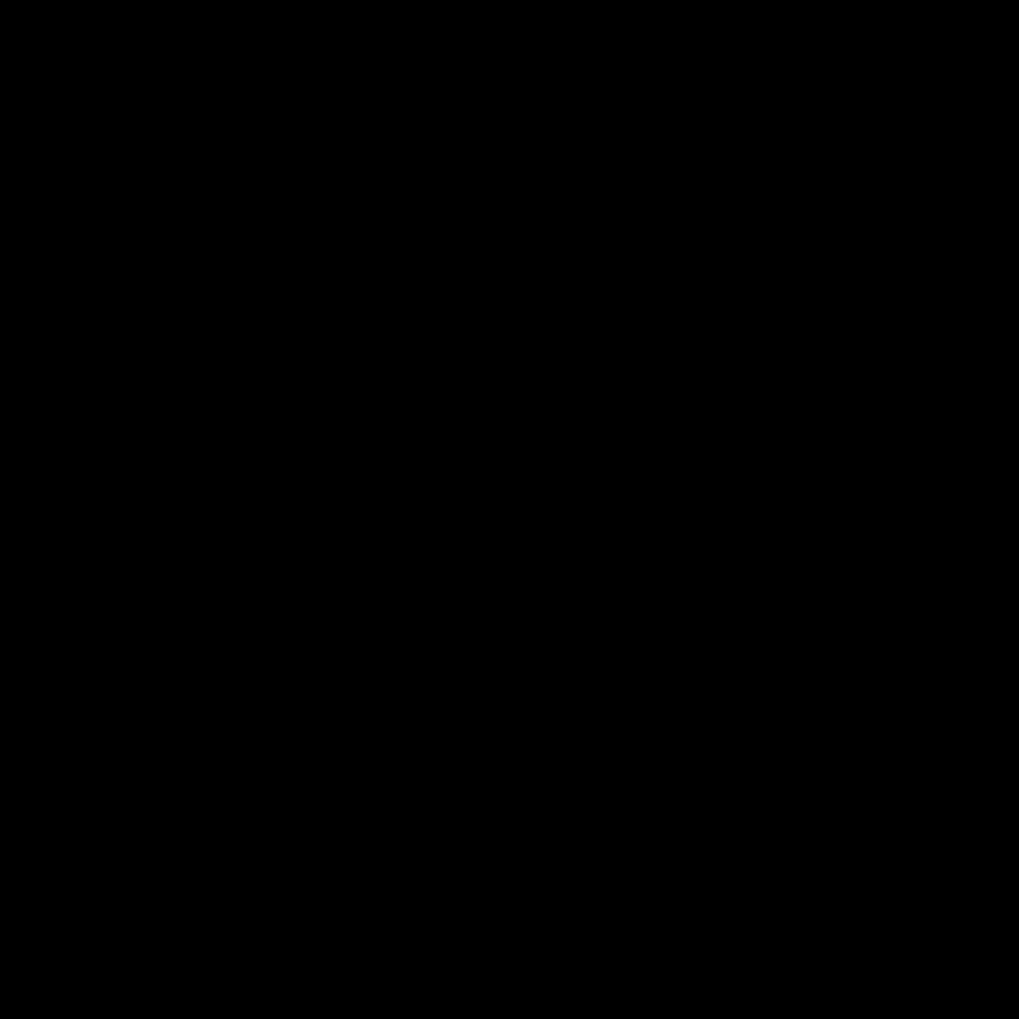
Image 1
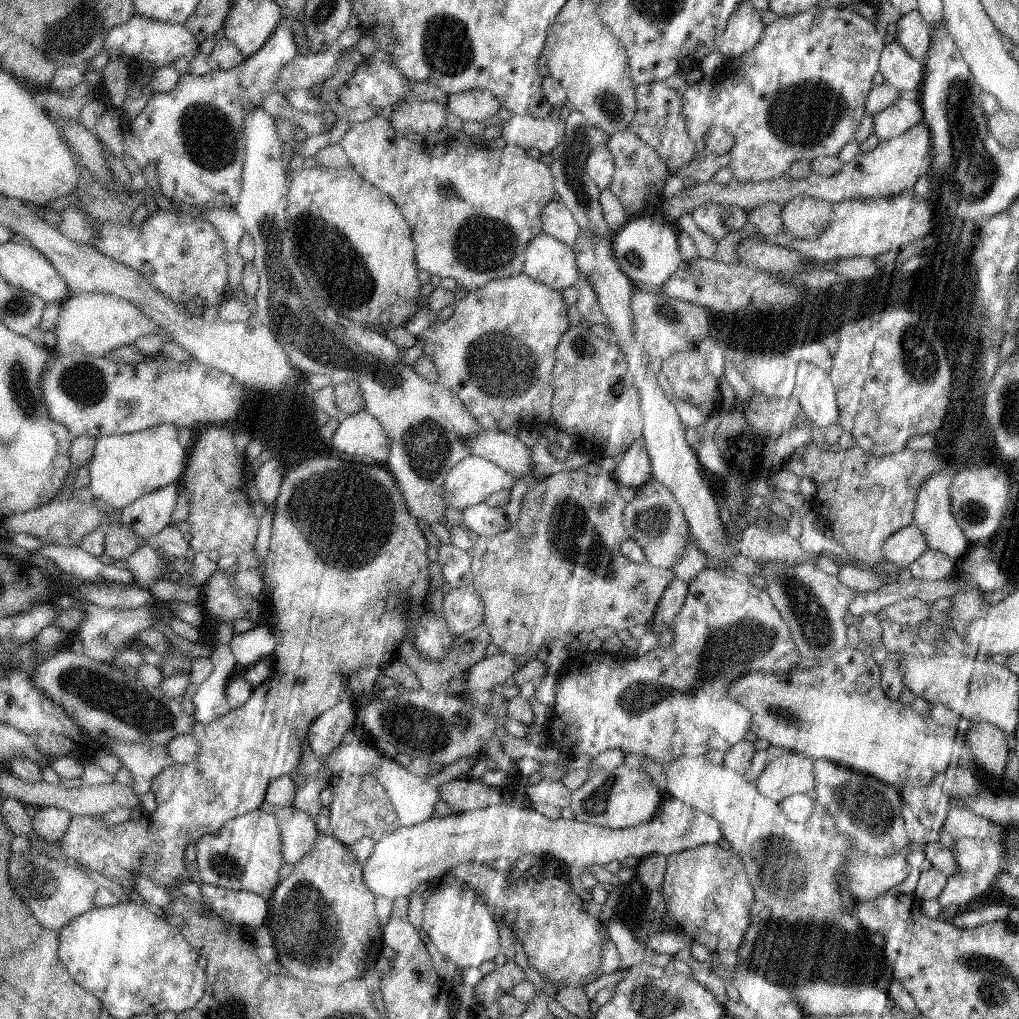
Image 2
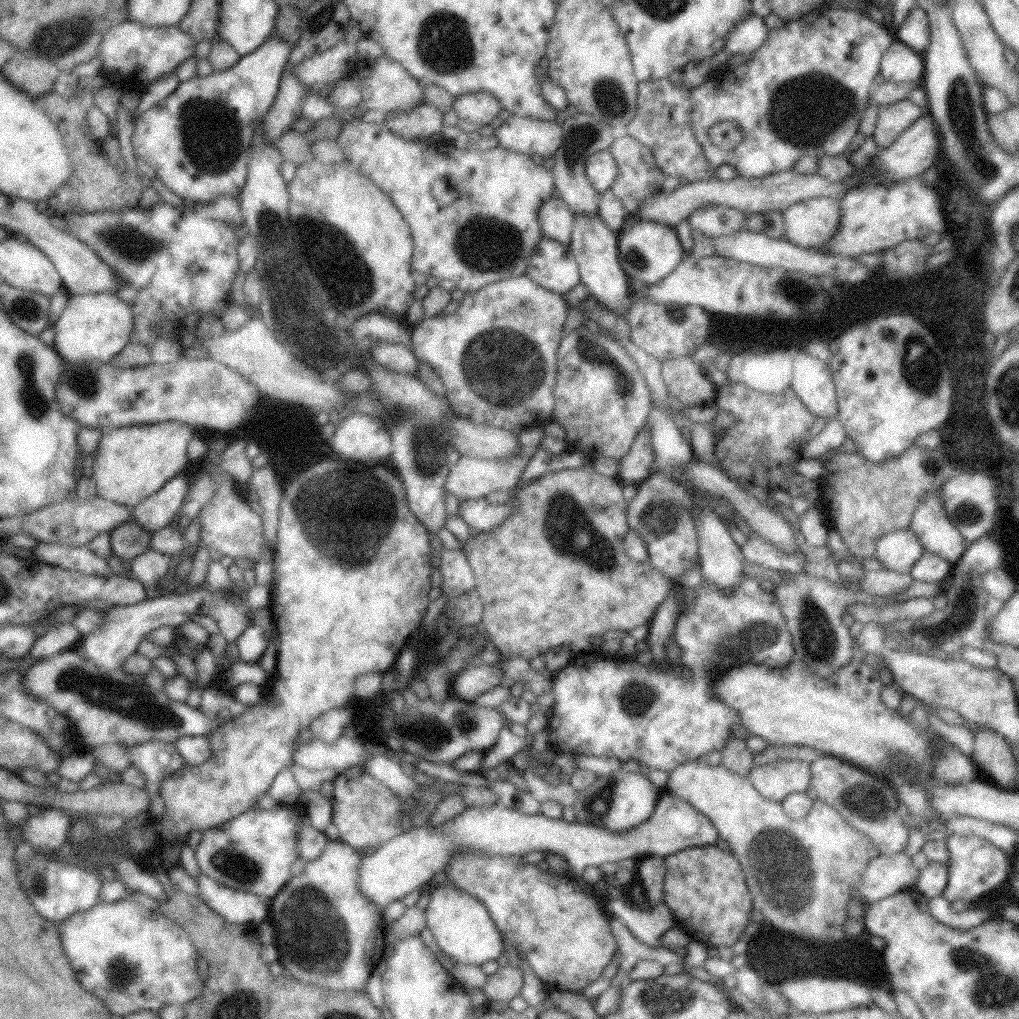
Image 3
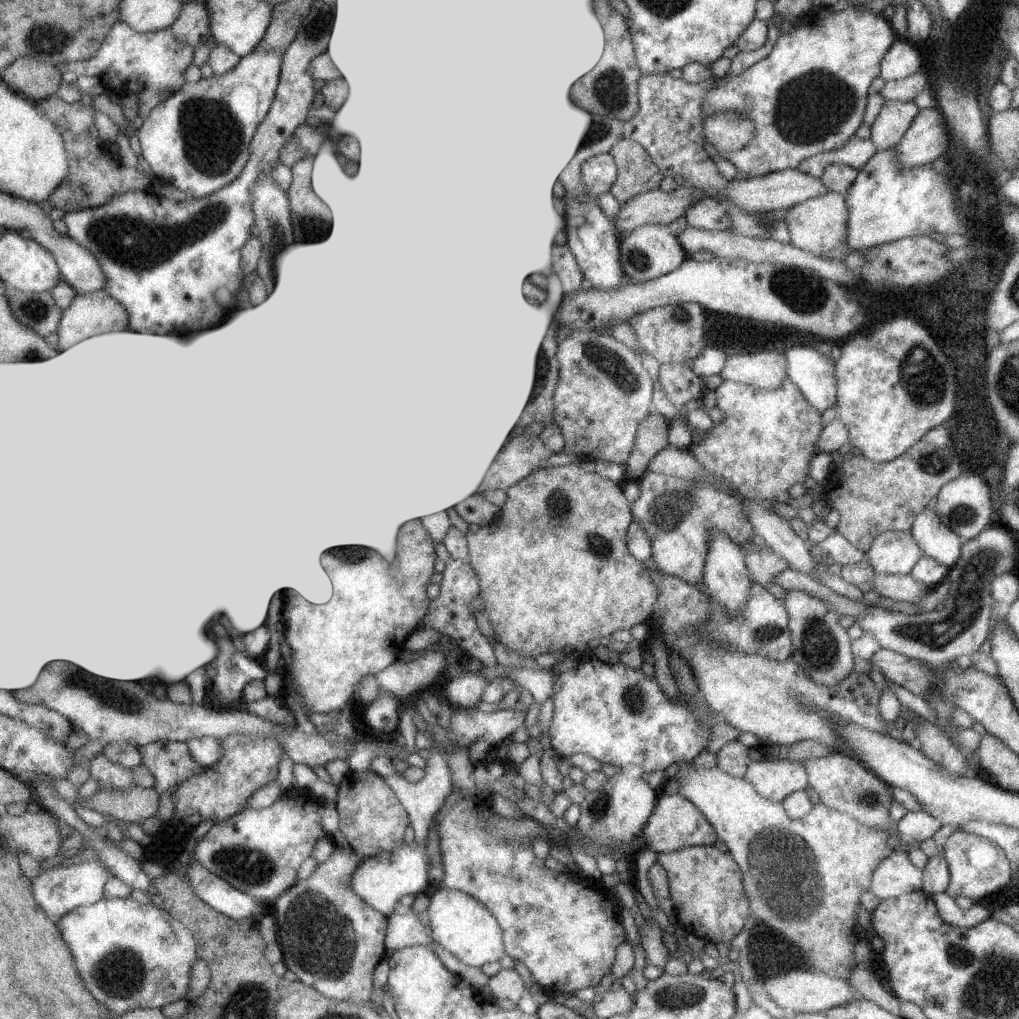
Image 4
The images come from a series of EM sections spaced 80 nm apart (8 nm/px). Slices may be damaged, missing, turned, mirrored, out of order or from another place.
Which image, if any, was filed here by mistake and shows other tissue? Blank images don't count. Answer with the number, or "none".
none

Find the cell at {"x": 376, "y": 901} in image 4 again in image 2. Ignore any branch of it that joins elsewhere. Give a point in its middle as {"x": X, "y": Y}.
{"x": 420, "y": 853}

